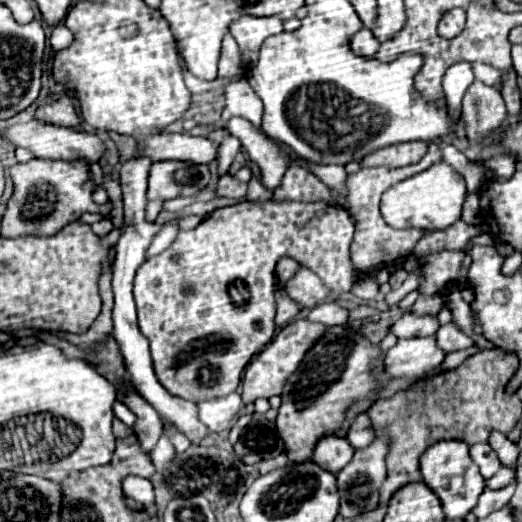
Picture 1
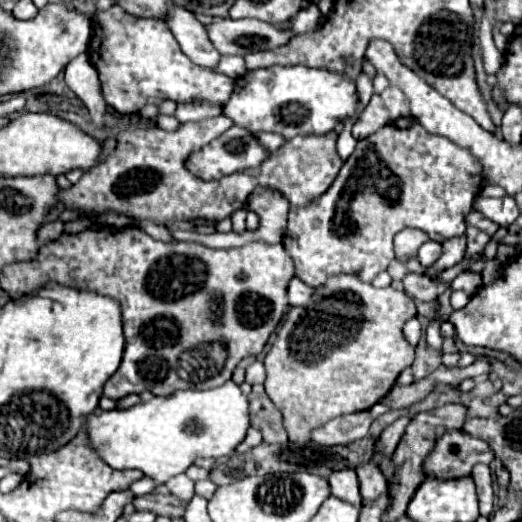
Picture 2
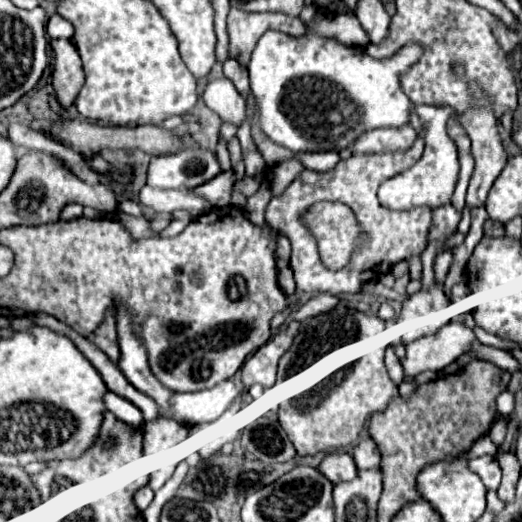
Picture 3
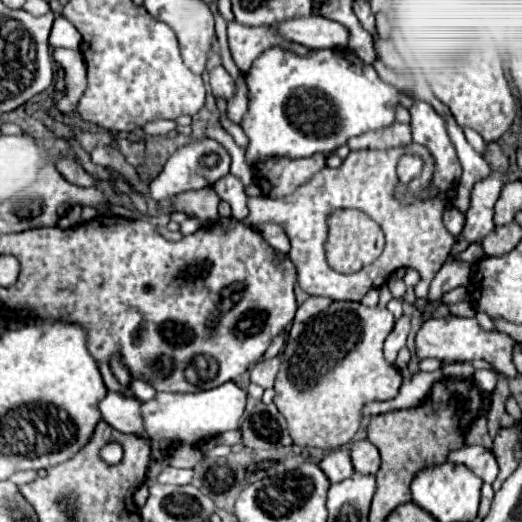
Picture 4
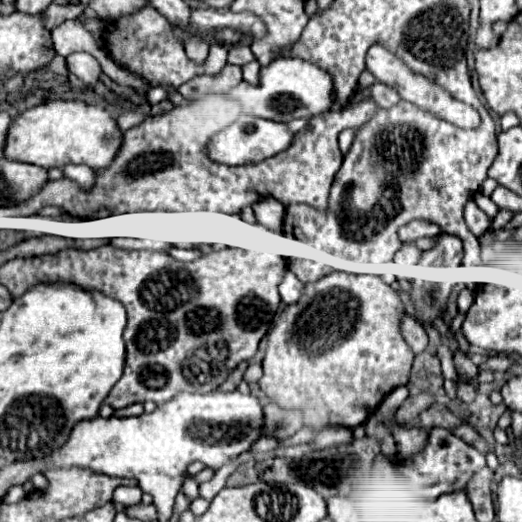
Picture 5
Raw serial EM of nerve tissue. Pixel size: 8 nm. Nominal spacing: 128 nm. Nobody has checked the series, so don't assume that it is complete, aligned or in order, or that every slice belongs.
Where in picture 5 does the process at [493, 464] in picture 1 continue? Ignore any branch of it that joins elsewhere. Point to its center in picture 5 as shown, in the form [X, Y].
[447, 464]

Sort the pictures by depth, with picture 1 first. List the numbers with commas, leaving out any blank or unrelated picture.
1, 3, 4, 2, 5

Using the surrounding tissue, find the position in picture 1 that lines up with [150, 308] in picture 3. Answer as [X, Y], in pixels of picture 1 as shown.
[152, 312]

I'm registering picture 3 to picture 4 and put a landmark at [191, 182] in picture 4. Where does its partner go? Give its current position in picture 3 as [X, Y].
[189, 178]

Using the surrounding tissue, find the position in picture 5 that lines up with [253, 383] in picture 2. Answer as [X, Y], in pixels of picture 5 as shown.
[252, 389]

